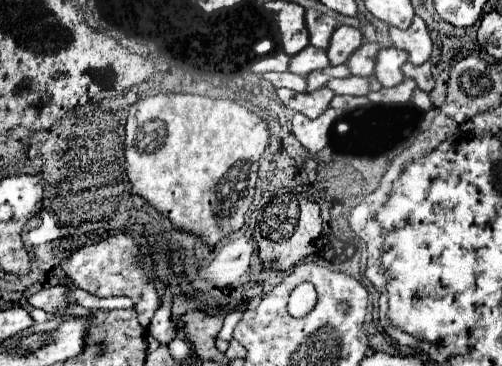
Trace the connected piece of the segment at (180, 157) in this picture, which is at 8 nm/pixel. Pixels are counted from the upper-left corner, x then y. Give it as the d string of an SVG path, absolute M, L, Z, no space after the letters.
M176 92L144 96L130 106L126 120L126 172L132 182L132 192L146 198L180 230L198 234L208 246L214 246L220 238L236 232L244 224L244 214L254 196L254 188L248 192L248 176L258 176L258 160L268 146L264 128L264 118L230 98Z

